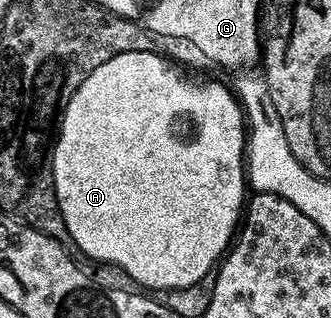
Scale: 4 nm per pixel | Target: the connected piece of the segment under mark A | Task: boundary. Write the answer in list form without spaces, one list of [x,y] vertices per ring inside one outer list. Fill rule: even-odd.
[[[153,50],[120,53],[116,57],[112,57],[112,61],[104,61],[104,65],[100,65],[100,69],[95,69],[95,71],[93,71],[84,82],[82,82],[80,89],[76,89],[72,101],[68,101],[68,109],[62,118],[62,125],[58,133],[58,141],[54,145],[54,188],[56,189],[58,204],[62,210],[62,216],[68,225],[68,233],[72,233],[74,247],[77,248],[77,250],[82,250],[90,259],[99,259],[102,263],[111,263],[112,266],[119,267],[122,271],[127,271],[127,273],[139,283],[137,286],[142,289],[150,289],[146,287],[165,289],[167,287],[183,287],[184,285],[192,285],[196,281],[200,281],[200,277],[204,277],[210,271],[215,270],[216,264],[223,258],[224,252],[227,248],[231,246],[232,236],[235,234],[236,228],[239,226],[240,212],[244,207],[244,195],[242,199],[242,183],[244,187],[244,112],[236,98],[235,92],[231,90],[231,88],[229,91],[229,89],[222,83],[198,84],[196,80],[189,79],[186,75],[181,75],[177,70],[181,71],[173,62],[171,62],[171,60],[163,57],[161,54],[155,53]],[[181,119],[190,119],[191,125],[194,126],[194,136],[192,136],[191,139],[181,139],[181,137],[174,132],[174,126],[176,126]]]

